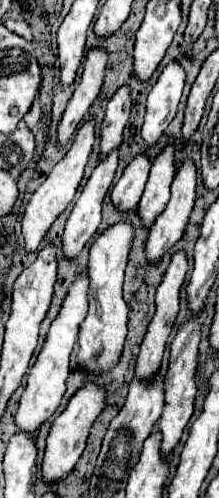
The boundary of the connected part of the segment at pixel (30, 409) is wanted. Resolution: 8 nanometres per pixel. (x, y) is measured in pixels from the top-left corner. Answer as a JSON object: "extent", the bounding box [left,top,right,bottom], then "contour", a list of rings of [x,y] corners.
{"extent":[16,271,90,431],"contour":[[[84,271],[70,285],[68,295],[62,303],[62,309],[48,329],[42,351],[38,353],[36,363],[28,373],[28,379],[26,379],[28,385],[22,393],[20,407],[16,413],[16,425],[20,431],[38,431],[38,427],[58,409],[58,405],[62,401],[62,395],[66,391],[66,379],[70,375],[70,353],[72,353],[76,339],[78,339],[78,327],[84,321],[86,311],[88,311],[88,285],[90,285],[88,273]]]}

